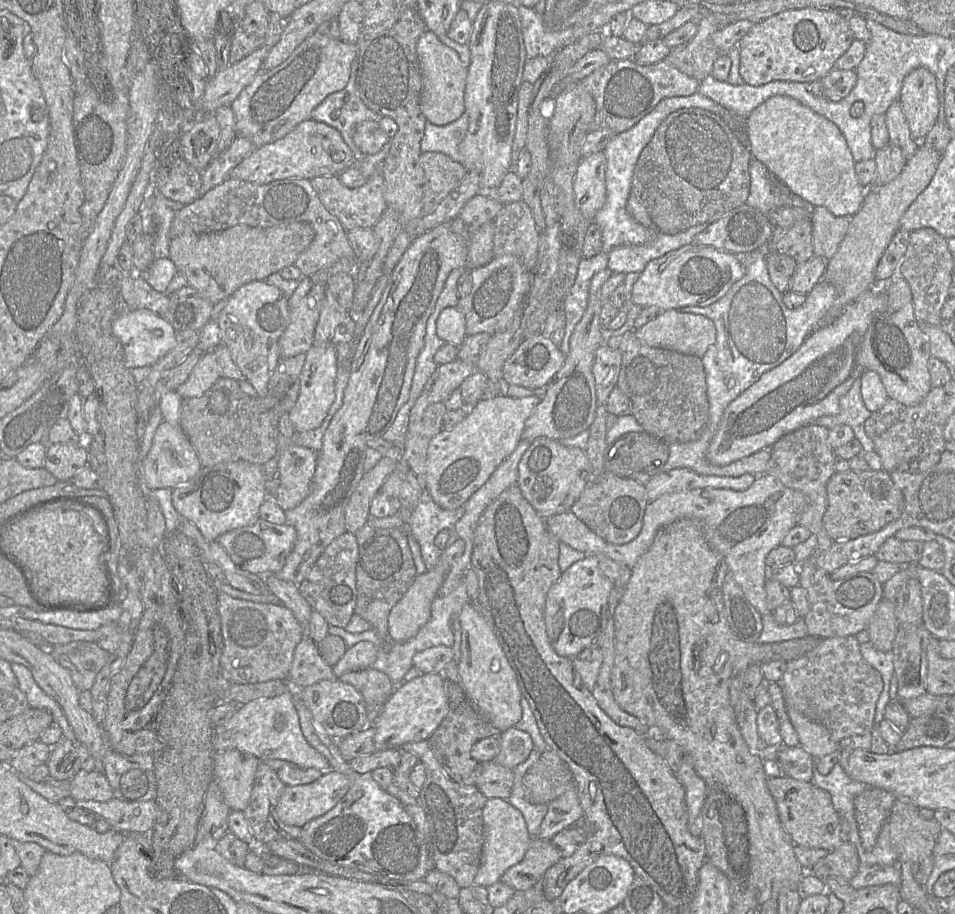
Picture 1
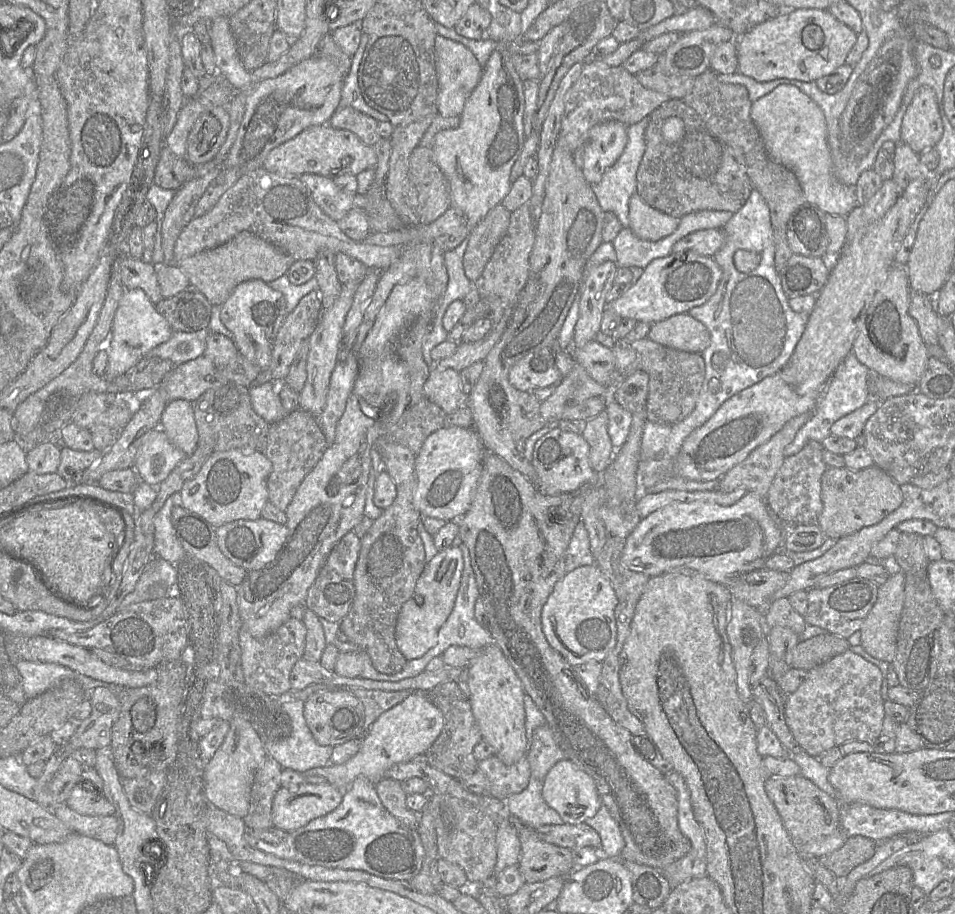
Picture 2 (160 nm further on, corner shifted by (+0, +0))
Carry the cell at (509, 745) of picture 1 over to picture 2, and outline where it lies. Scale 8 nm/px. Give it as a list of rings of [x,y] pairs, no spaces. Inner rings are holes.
[[[491,755],[479,761],[477,769],[488,779],[487,794],[499,800],[506,800],[508,796],[522,792],[531,777],[526,756],[512,765],[506,765],[497,756]]]

